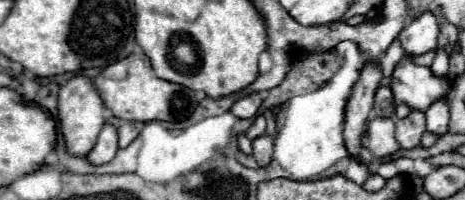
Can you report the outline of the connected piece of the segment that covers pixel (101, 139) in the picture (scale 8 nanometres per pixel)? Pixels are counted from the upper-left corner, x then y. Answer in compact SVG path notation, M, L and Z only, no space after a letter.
M105 125L97 137L97 145L87 155L87 161L91 165L105 165L109 163L117 153L117 131L111 125Z

